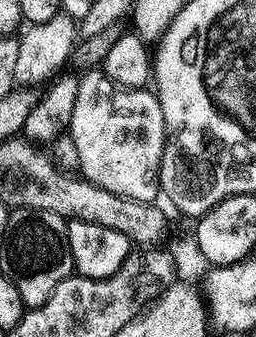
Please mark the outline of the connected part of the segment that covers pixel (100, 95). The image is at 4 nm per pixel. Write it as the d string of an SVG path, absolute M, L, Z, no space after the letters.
M102 72L83 73L78 83L76 108L72 112L68 133L76 144L78 170L86 181L95 182L116 197L132 202L150 204L155 201L154 197L159 197L158 173L162 163L162 149L166 143L166 125L157 93L146 88L128 90L116 86Z

